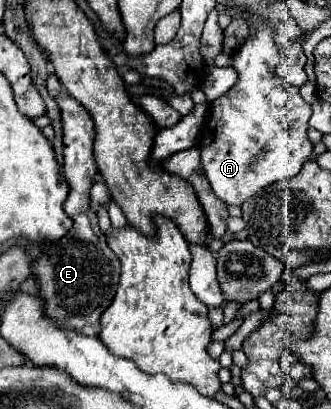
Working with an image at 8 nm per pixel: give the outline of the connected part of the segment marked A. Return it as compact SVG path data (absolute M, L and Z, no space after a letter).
M266 23L254 25L256 31L234 57L238 83L212 103L198 141L202 169L226 205L242 205L266 185L294 177L302 163L312 157L312 143L306 137L312 109L300 97L298 87L274 73L280 63L274 43L276 29Z

